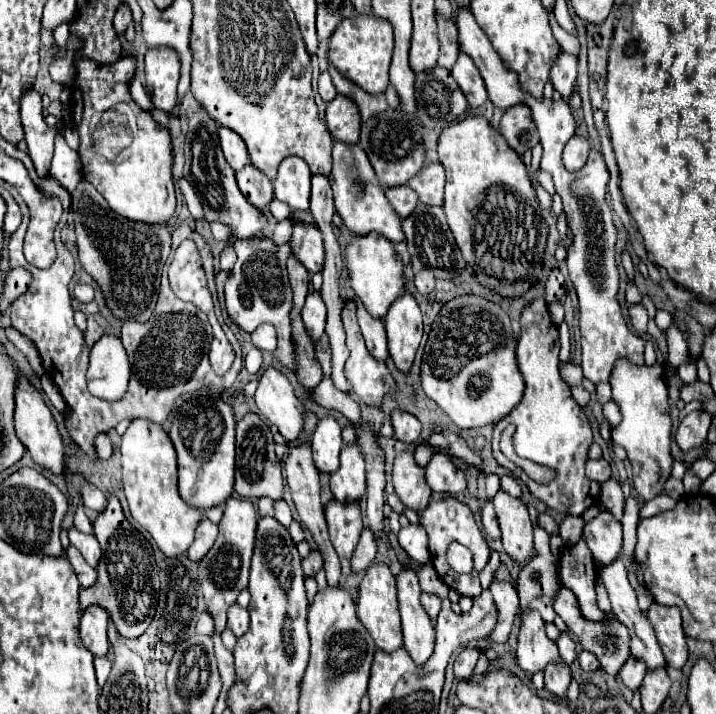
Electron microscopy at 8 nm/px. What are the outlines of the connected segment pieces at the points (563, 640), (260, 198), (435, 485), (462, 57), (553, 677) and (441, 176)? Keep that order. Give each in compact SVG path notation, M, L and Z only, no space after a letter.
M563 634L563 636L559 638L559 642L557 642L557 648L559 648L559 654L561 654L563 662L567 662L567 664L573 664L573 660L575 660L577 652L575 652L575 642L573 642L573 640L571 640L567 634Z
M247 164L243 170L237 172L237 184L243 196L247 198L247 202L261 212L273 200L273 182L267 176L263 176L259 170L255 170L253 164Z
M443 452L433 454L433 458L429 460L425 470L427 470L427 484L431 486L433 492L459 494L467 486L465 472L461 468L457 468L453 464L453 460Z
M465 52L459 54L457 64L451 70L453 78L457 80L457 84L461 86L467 102L471 108L481 106L487 100L487 90L485 90L485 82L477 70L477 66L471 62L471 58L467 58Z
M547 664L543 674L545 674L545 688L563 698L565 690L571 682L569 666L565 666L565 664Z
M439 162L423 166L423 170L415 178L411 178L409 186L417 192L419 202L429 206L443 206L445 170Z

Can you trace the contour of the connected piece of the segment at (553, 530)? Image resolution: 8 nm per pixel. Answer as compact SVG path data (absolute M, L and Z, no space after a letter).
M539 514L539 526L541 526L547 534L559 534L559 524L557 524L549 514Z

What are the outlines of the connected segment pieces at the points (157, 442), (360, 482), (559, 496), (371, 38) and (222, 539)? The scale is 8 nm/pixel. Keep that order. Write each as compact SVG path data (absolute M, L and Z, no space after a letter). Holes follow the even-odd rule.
M133 420L123 434L123 488L129 502L131 516L153 536L159 550L169 556L181 556L193 544L195 528L203 520L199 508L187 506L177 492L177 458L167 432L151 422Z
M343 446L341 466L331 474L331 492L341 504L357 502L365 496L365 462L359 454L359 446Z
M537 298L535 302L531 302L531 306L527 306L521 314L521 338L517 342L517 362L527 388L525 388L523 400L505 418L501 418L495 424L493 456L505 470L515 474L521 482L525 482L529 492L541 502L545 502L549 508L563 514L581 516L589 506L595 504L601 490L597 482L585 476L587 450L593 442L593 432L583 408L573 400L569 386L563 382L559 374L559 332L549 318L547 302L543 298ZM507 424L517 426L517 432L513 436L517 454L525 460L531 460L555 472L549 484L539 484L531 480L517 464L509 462L501 454L499 436Z
M369 14L343 20L329 40L329 62L357 86L371 94L383 94L389 86L389 64L393 54L391 24Z
M229 498L225 502L225 512L219 522L219 536L213 544L213 548L207 552L207 556L199 562L199 584L203 590L203 598L207 604L207 610L215 618L215 632L221 634L225 628L225 612L227 606L231 606L237 600L237 594L241 588L247 588L249 582L249 562L253 554L255 544L255 532L257 532L257 510L249 500L237 500Z

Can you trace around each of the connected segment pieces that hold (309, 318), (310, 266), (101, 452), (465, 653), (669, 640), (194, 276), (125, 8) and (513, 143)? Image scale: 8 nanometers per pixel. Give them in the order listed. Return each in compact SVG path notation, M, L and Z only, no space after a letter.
M309 290L301 310L301 318L303 318L307 334L313 340L319 340L321 334L325 332L325 316L327 316L327 308L325 308L325 302L321 300L321 294L315 290Z
M293 224L291 244L293 244L295 256L311 274L323 270L325 248L323 248L323 236L317 226Z
M99 434L99 438L95 440L95 450L97 450L99 458L113 456L113 444L111 444L111 440L109 440L107 434Z
M475 644L465 646L455 660L455 676L461 680L469 680L473 676L473 670L475 670L479 658L483 656L483 652L485 650L481 646L475 646Z
M653 604L647 612L647 618L651 620L657 640L663 648L663 654L667 658L667 664L673 668L683 668L683 664L689 658L683 626L681 626L681 610L675 606L659 606Z
M185 240L175 250L173 262L169 266L169 282L171 286L207 286L195 242Z
M121 4L121 6L117 8L117 12L115 12L113 26L115 26L115 30L117 30L119 34L123 34L129 22L131 22L131 8L129 8L129 4Z
M525 104L511 106L503 114L499 130L501 130L503 138L507 140L507 144L517 154L525 154L527 150L531 150L539 142L539 134L537 134L535 122L531 118L531 110Z

